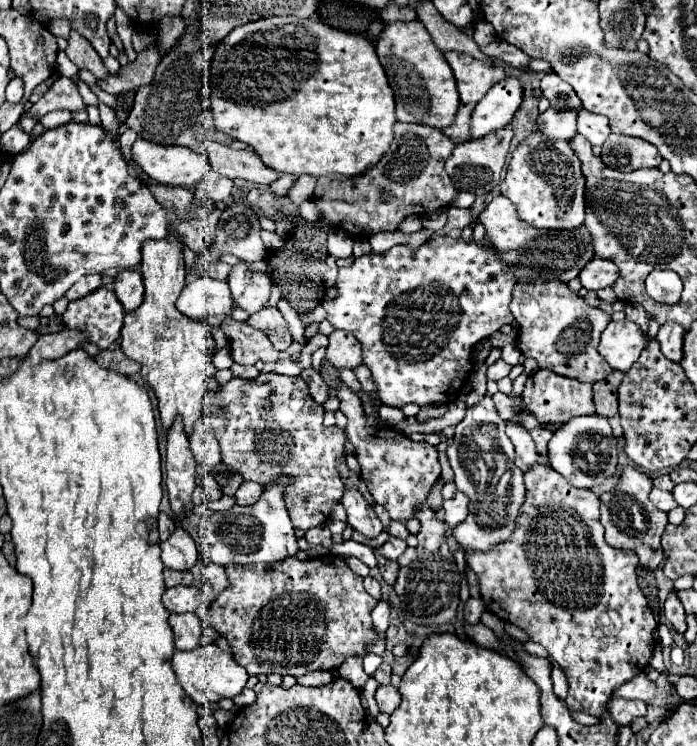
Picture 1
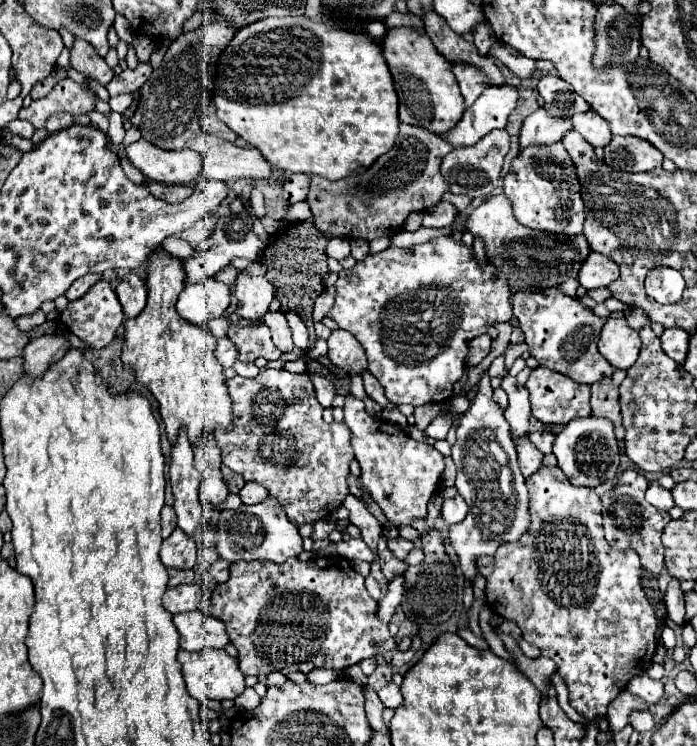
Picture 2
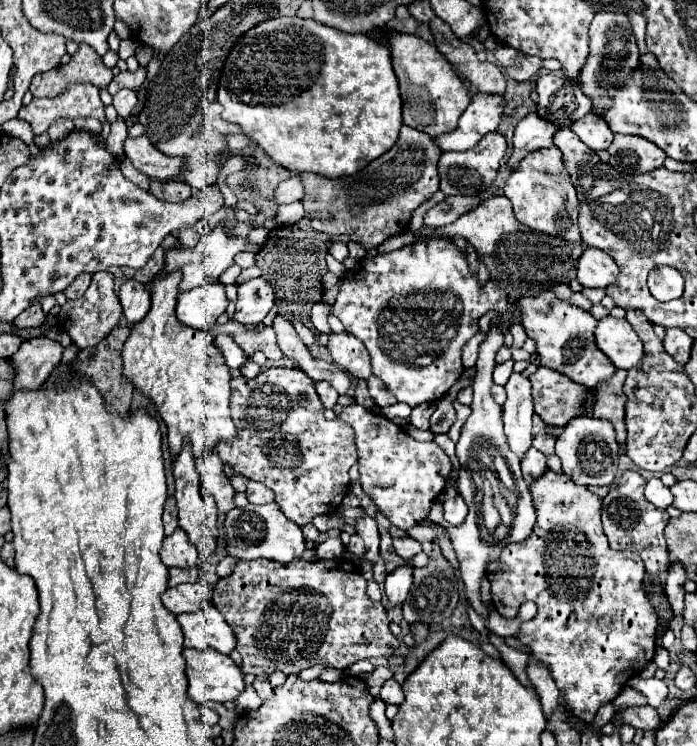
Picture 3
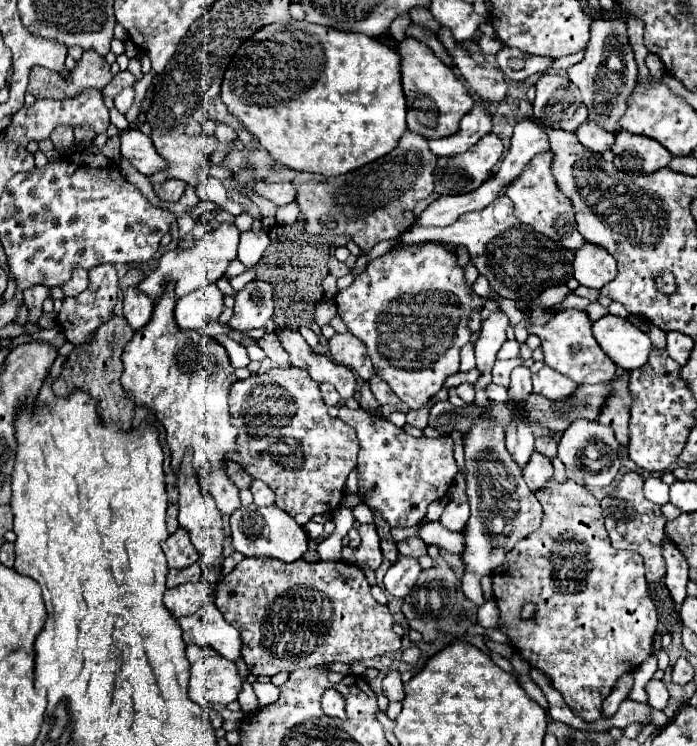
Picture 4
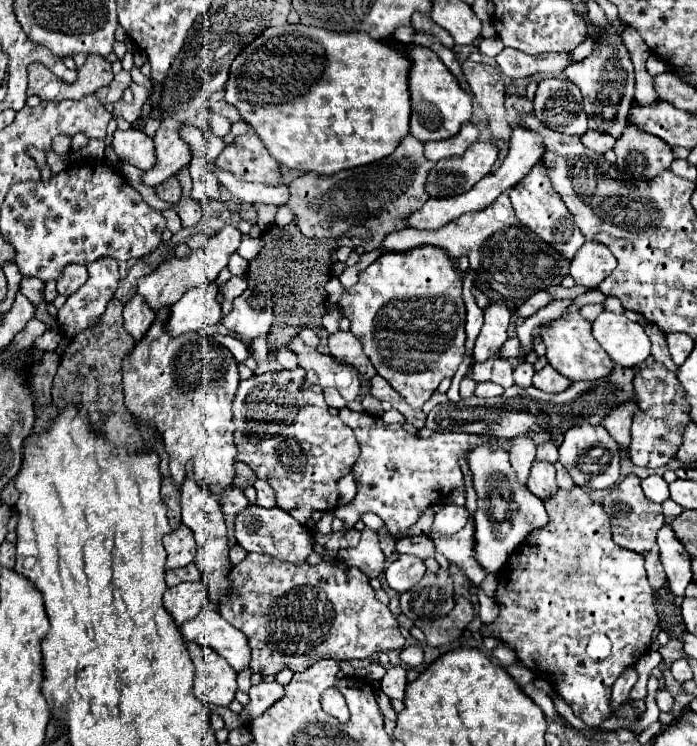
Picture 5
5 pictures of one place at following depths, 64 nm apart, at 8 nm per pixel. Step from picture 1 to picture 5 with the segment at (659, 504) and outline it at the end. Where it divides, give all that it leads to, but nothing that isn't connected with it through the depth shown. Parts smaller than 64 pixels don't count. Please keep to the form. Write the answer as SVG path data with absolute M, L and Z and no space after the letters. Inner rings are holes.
M650 474L648 478L644 478L642 480L642 490L644 490L648 500L658 502L658 504L662 504L668 498L668 484L658 474Z

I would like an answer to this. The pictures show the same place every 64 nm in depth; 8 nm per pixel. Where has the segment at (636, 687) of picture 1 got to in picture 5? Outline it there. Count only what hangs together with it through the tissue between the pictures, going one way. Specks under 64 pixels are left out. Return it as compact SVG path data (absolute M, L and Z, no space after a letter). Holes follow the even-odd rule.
M658 690L658 694L656 694L656 704L658 704L658 708L660 708L662 712L670 712L672 706L674 706L674 698L670 696L668 690Z

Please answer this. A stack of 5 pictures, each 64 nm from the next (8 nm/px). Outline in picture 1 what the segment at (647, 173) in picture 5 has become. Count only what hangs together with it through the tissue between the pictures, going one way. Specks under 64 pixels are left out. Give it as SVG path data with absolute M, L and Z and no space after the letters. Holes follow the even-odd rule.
M618 134L608 136L608 140L602 146L600 158L606 166L622 172L654 168L662 162L662 156L658 154L656 146L650 146L650 142L632 136L618 136Z

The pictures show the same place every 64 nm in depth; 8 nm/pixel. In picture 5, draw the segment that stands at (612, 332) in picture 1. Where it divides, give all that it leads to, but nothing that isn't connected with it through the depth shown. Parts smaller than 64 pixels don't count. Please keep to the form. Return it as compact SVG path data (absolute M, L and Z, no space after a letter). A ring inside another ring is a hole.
M604 310L594 320L592 334L598 340L598 344L608 352L608 356L620 366L640 366L646 360L646 356L650 354L650 338L646 336L644 328L638 322L628 320L624 314L612 314L612 312Z

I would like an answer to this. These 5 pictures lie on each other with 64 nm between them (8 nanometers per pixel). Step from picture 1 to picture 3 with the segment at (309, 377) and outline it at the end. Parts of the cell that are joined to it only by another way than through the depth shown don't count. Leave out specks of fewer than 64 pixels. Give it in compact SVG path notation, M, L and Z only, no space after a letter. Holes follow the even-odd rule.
M316 382L316 392L324 404L324 408L334 408L338 402L338 392L328 382Z

